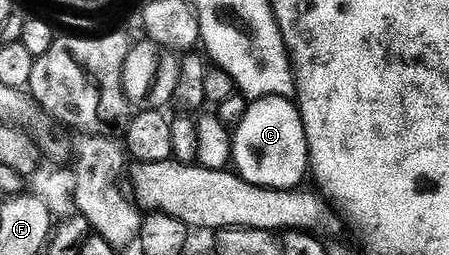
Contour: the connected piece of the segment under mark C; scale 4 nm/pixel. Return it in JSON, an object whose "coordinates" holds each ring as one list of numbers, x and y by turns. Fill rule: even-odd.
{"coordinates":[[288,97,254,99,232,135,232,163,237,174,260,188,296,189,308,177,309,143,300,107]]}

